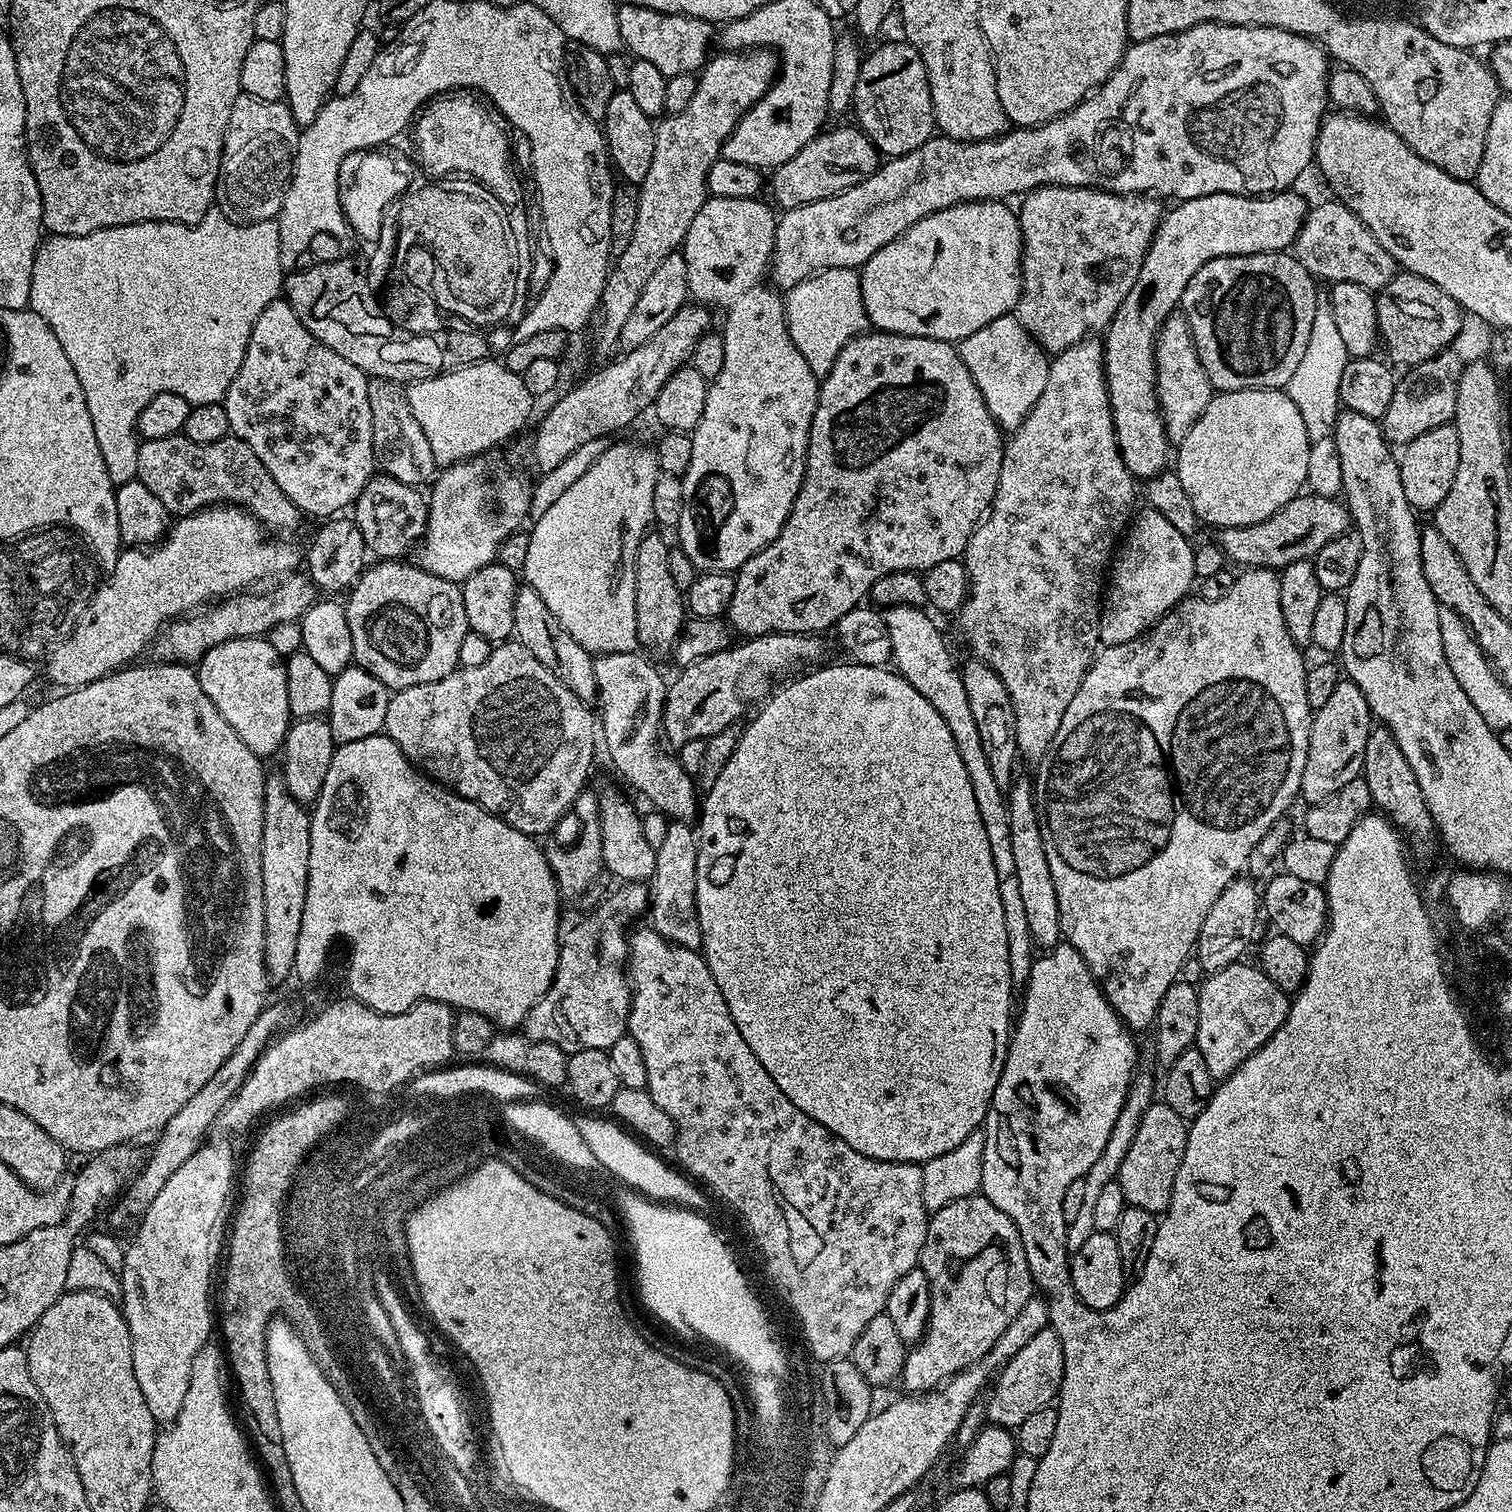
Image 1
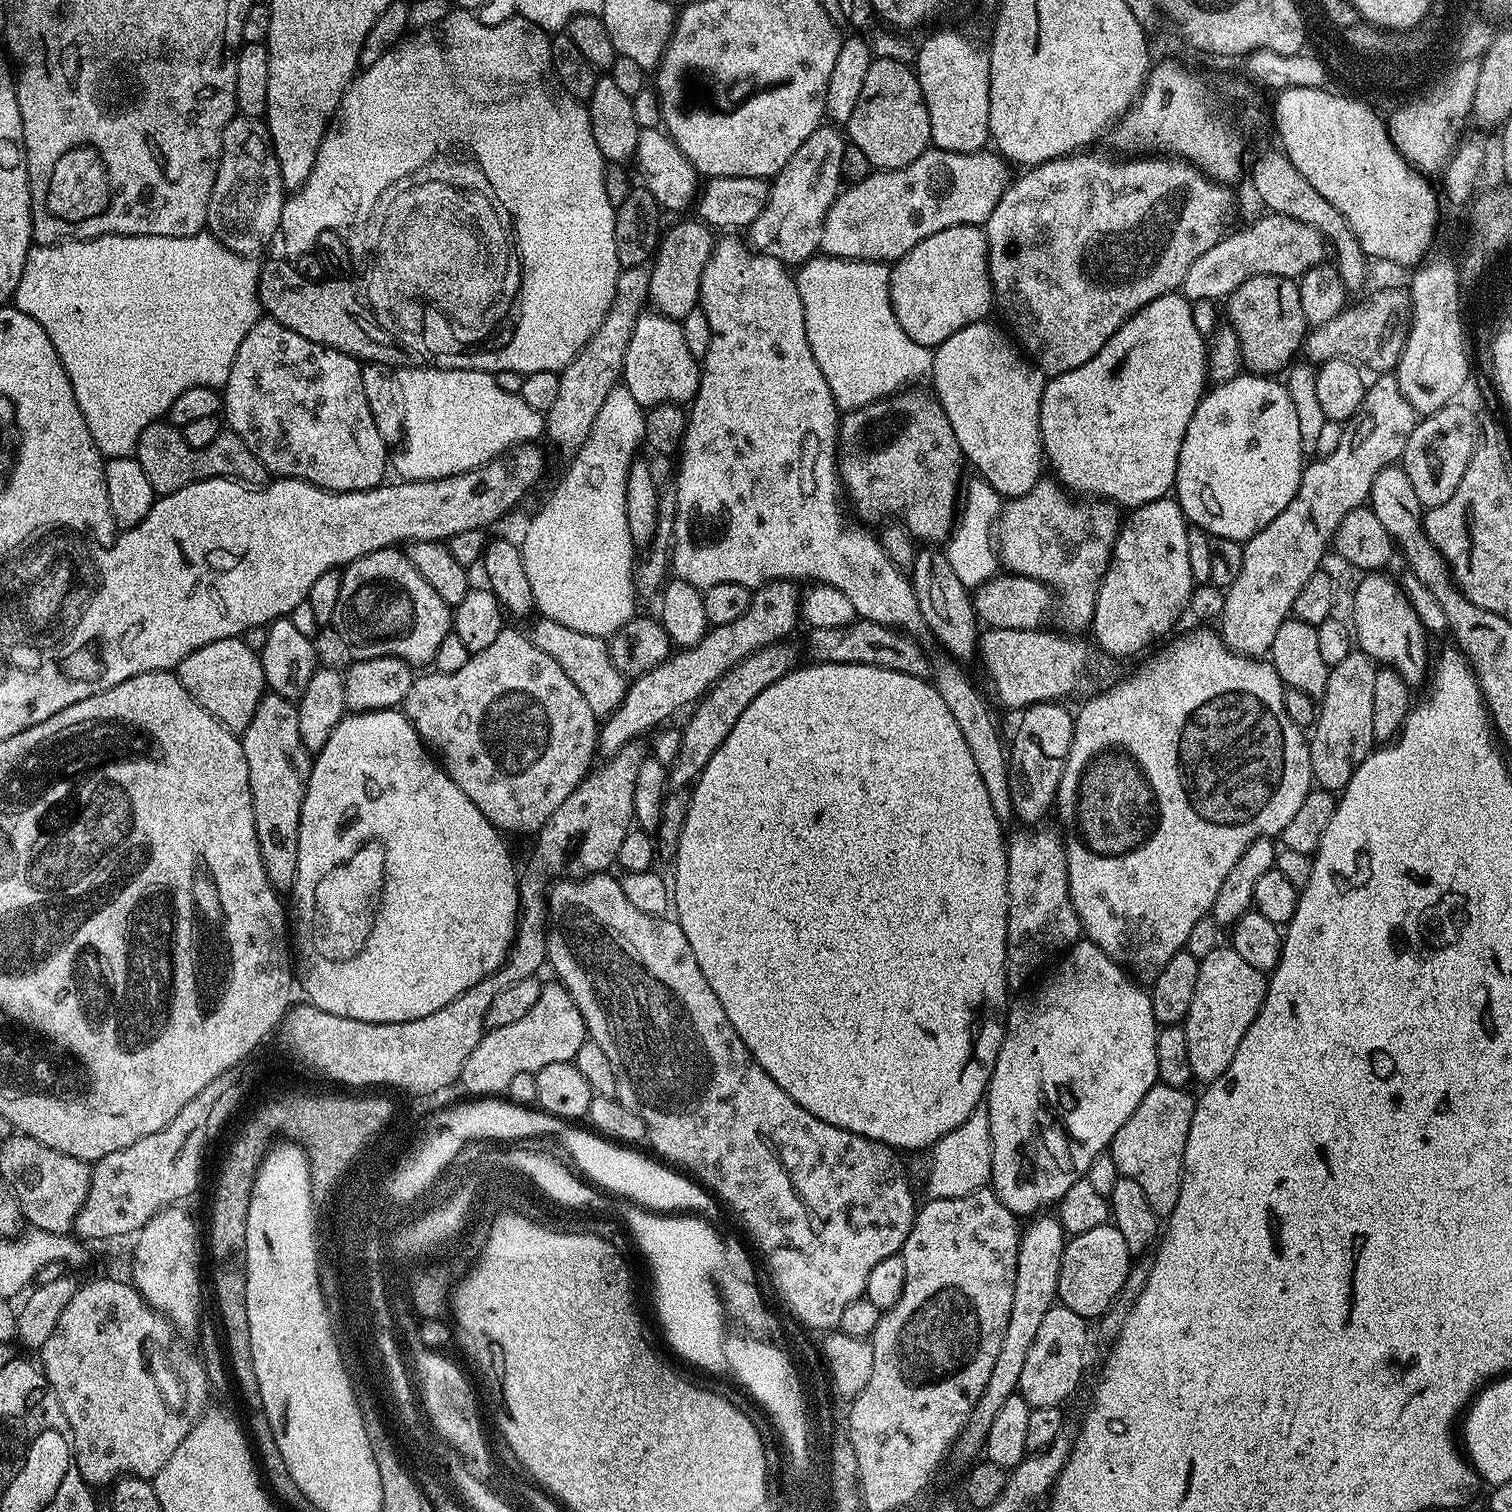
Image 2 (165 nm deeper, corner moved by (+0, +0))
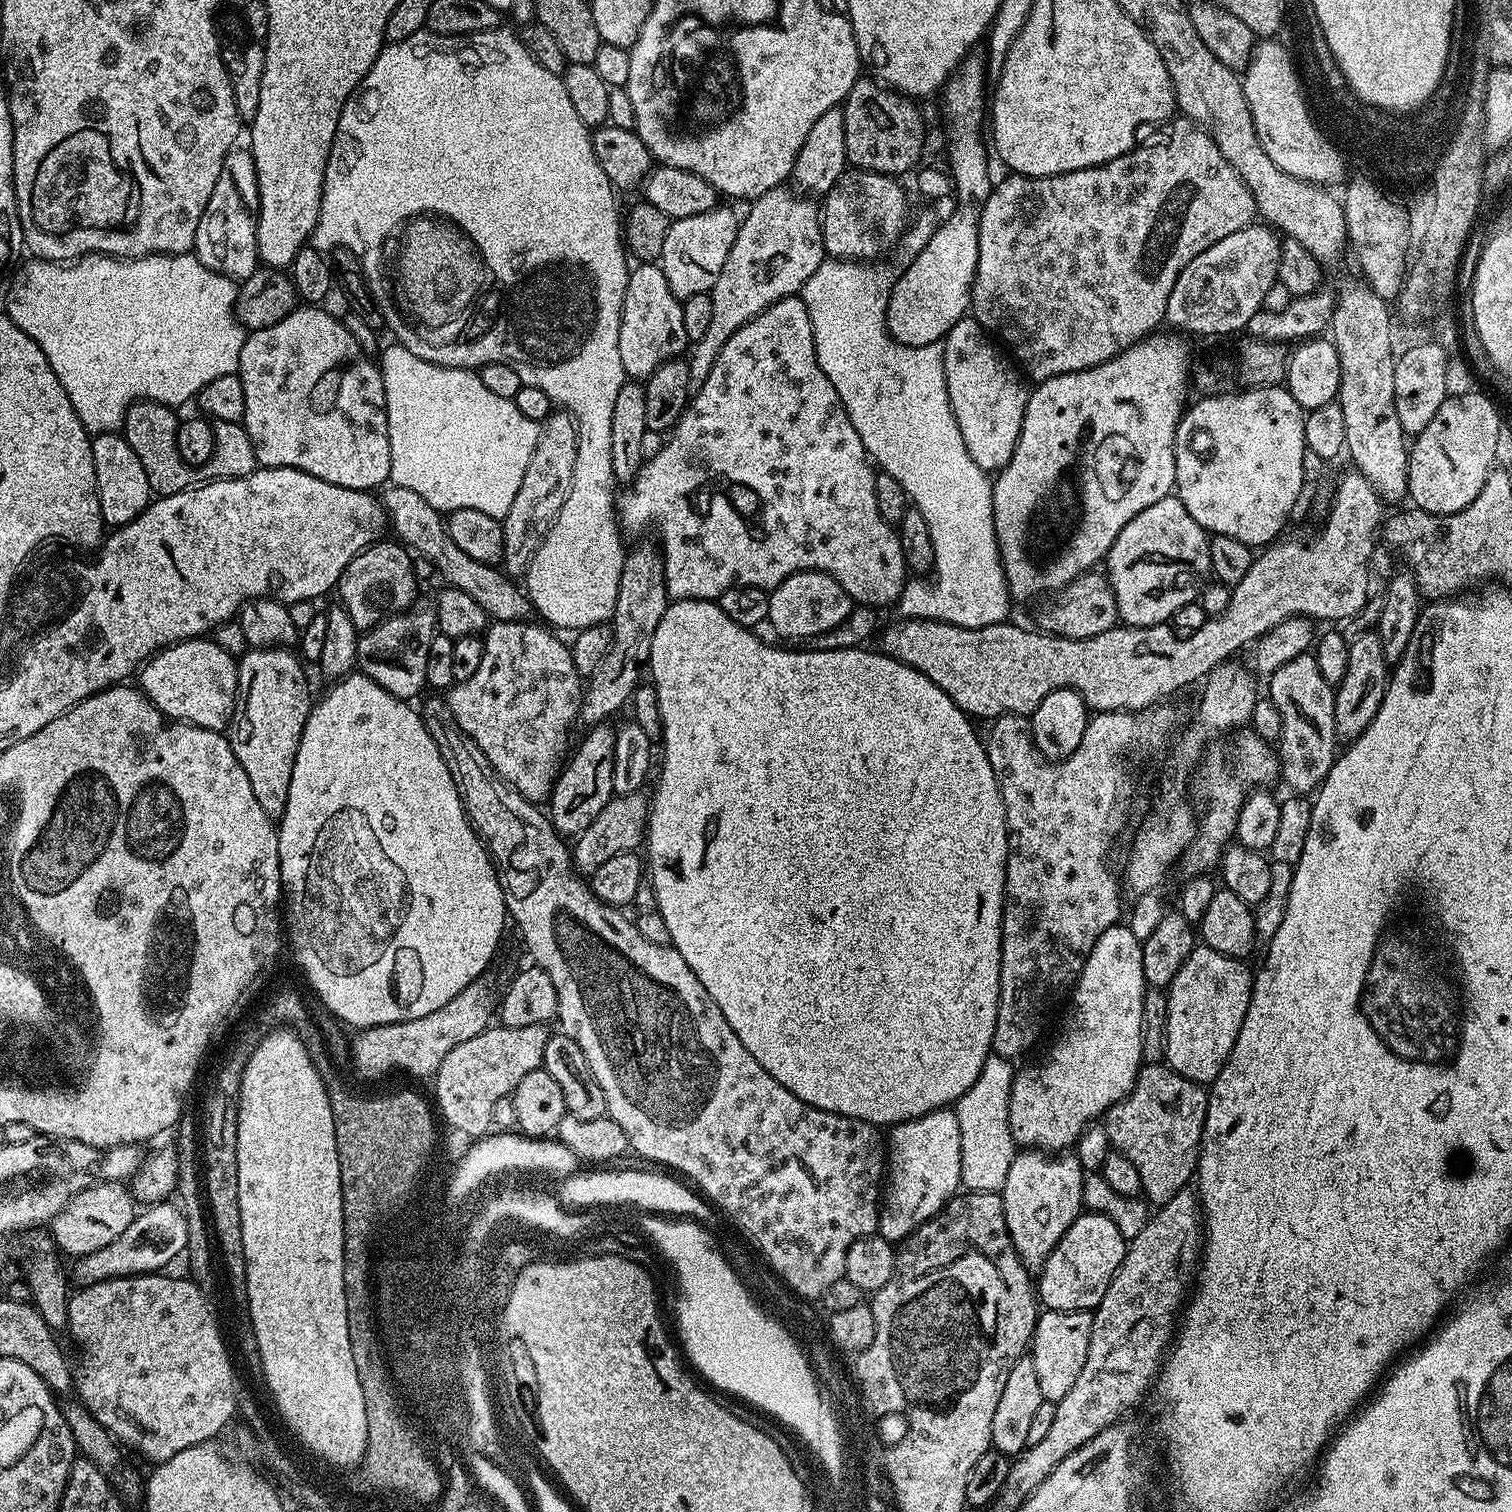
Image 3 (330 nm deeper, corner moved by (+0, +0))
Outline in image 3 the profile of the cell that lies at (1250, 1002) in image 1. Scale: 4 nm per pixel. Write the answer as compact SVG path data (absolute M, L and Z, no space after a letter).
M1197 946L1192 949L1190 958L1182 966L1182 970L1174 976L1174 982L1166 989L1168 997L1168 1013L1166 1014L1166 1030L1164 1031L1164 1060L1167 1067L1194 1081L1201 1086L1211 1085L1218 1078L1222 1066L1230 1058L1230 1050L1234 1050L1234 1042L1238 1042L1238 1034L1242 1030L1242 1022L1246 1018L1246 1010L1252 997L1253 973L1248 973L1247 963L1236 960L1233 956L1218 954L1218 950Z

